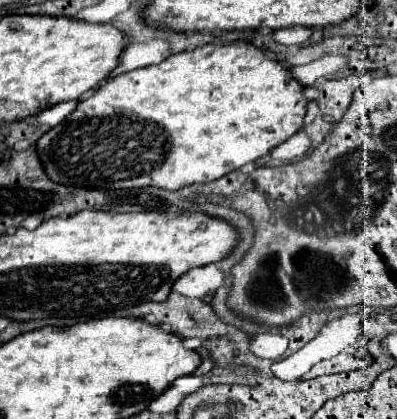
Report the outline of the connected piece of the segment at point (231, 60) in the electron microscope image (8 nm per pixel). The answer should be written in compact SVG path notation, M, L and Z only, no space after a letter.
M239 39L239 41L233 41L233 43L221 43L221 45L209 43L209 45L203 45L199 49L187 51L187 53L171 55L169 59L161 61L159 65L149 65L149 67L143 67L143 69L135 69L135 71L117 75L115 79L109 79L109 81L101 83L101 87L91 97L79 101L77 109L63 123L59 123L51 131L47 131L39 139L37 147L39 147L39 155L43 159L45 171L47 171L47 175L55 183L73 185L73 187L75 185L77 187L93 187L93 189L161 187L161 189L175 191L179 187L193 185L193 183L207 183L207 181L211 183L211 181L217 181L223 175L229 175L231 171L237 171L237 169L241 169L247 163L259 161L271 149L275 149L277 145L281 145L283 141L287 141L289 137L293 137L303 127L303 119L307 115L307 105L311 103L311 99L307 99L303 95L303 89L305 89L305 85L301 85L297 79L293 79L289 67L285 67L277 59L267 57L261 47L255 47L247 39Z

